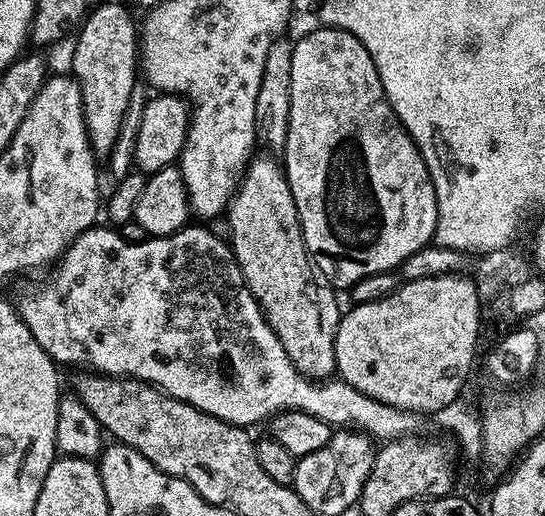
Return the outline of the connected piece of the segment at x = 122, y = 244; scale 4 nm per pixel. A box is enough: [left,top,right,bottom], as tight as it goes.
[17,224,421,440]

